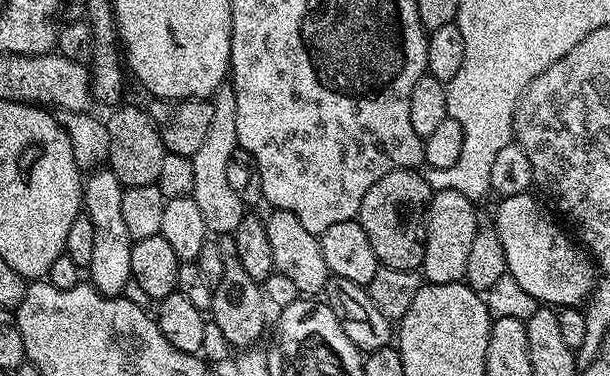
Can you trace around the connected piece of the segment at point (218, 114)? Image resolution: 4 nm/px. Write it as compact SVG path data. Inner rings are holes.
M232 89L218 90L212 103L211 125L207 136L204 137L199 152L195 152L192 156L195 188L191 196L195 204L199 204L199 212L203 215L206 231L213 236L229 236L239 228L239 220L243 220L247 213L243 200L239 200L235 188L231 188L227 180L227 164L232 160L233 153L239 149L235 132L235 96Z

